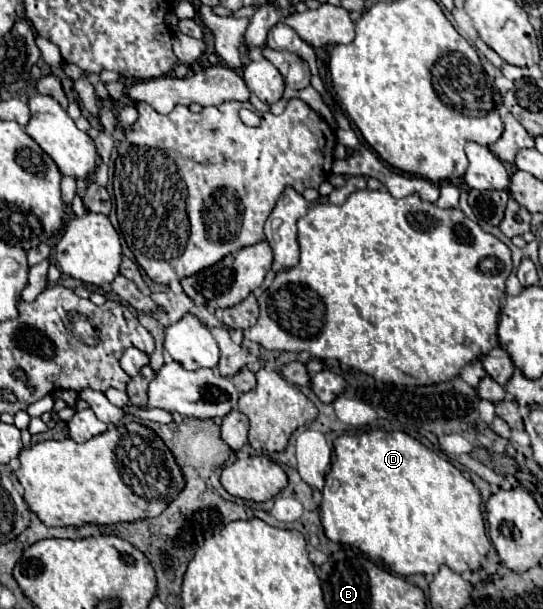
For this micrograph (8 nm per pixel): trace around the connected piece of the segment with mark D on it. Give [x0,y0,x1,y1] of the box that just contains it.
[320,429,490,576]

